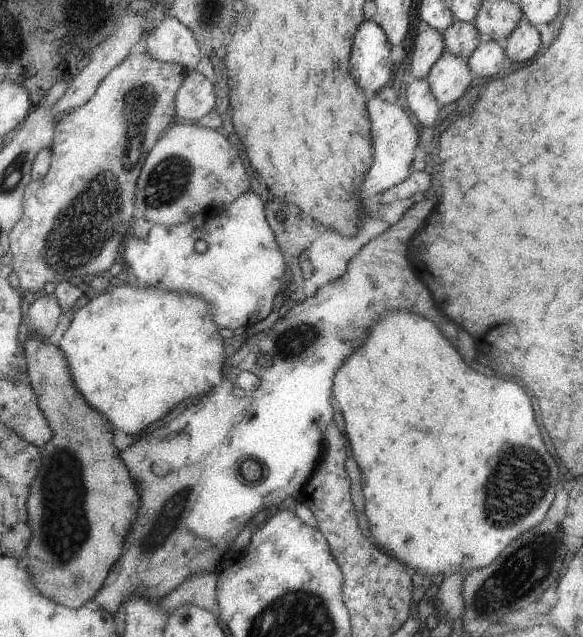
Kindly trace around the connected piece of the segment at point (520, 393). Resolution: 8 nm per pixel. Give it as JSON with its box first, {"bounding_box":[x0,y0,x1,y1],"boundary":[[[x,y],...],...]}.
{"bounding_box":[330,311,560,580],"boundary":[[[408,311],[385,313],[366,331],[363,344],[355,348],[337,369],[330,391],[336,408],[345,419],[345,435],[349,439],[352,459],[355,459],[357,467],[361,469],[363,514],[367,518],[375,543],[390,553],[384,552],[384,555],[389,555],[401,563],[404,561],[403,565],[408,564],[425,578],[438,580],[449,569],[465,573],[489,565],[515,537],[546,518],[556,489],[560,486],[557,483],[557,463],[539,437],[529,395],[511,381],[485,377],[467,367],[463,359],[457,355],[457,351],[449,345],[449,341],[437,331],[437,327],[430,320],[427,321],[424,317]]]}

